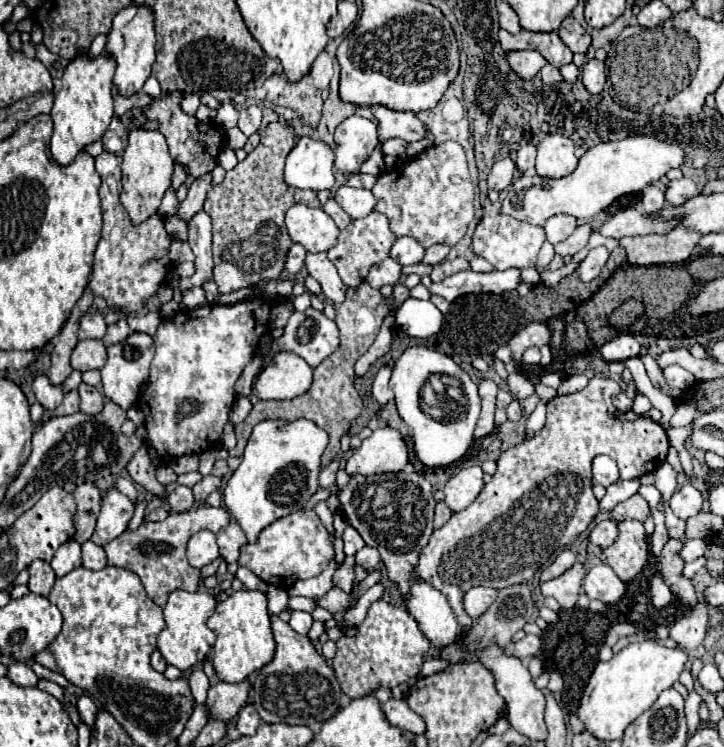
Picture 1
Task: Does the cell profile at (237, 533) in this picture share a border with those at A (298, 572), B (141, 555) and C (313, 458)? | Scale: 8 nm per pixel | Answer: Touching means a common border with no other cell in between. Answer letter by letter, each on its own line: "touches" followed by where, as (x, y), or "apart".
A: touches (239, 551)
B: touches (225, 526)
C: touches (241, 529)

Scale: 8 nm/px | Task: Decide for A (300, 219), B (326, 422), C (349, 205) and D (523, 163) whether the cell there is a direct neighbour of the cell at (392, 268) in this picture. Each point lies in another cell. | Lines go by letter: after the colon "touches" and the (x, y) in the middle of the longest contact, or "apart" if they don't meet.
A: apart
B: touches (371, 285)
C: apart
D: apart

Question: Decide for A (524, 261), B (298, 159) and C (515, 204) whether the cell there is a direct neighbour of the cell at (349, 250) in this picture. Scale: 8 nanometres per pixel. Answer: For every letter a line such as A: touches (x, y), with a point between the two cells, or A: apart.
A: apart
B: apart
C: apart

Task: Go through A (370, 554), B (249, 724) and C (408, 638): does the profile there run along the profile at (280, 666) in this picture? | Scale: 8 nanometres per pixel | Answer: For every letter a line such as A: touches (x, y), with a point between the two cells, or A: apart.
A: apart
B: touches (255, 709)
C: touches (336, 678)

